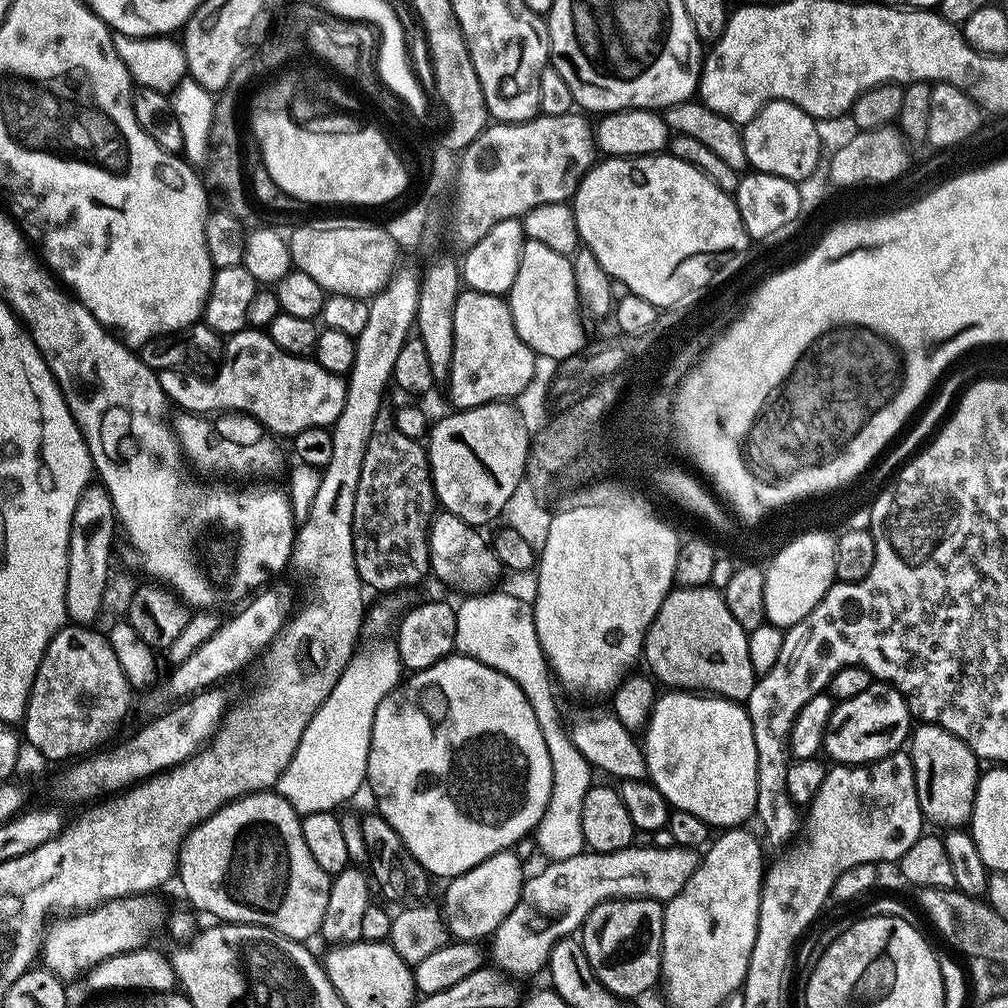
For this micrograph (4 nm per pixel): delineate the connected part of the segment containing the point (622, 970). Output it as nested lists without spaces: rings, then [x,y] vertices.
[[[607,900],[584,919],[582,943],[584,953],[594,970],[596,979],[606,986],[608,992],[613,992],[621,1000],[635,1001],[635,996],[644,996],[656,980],[661,979],[662,969],[662,934],[664,933],[664,904],[658,900]]]

